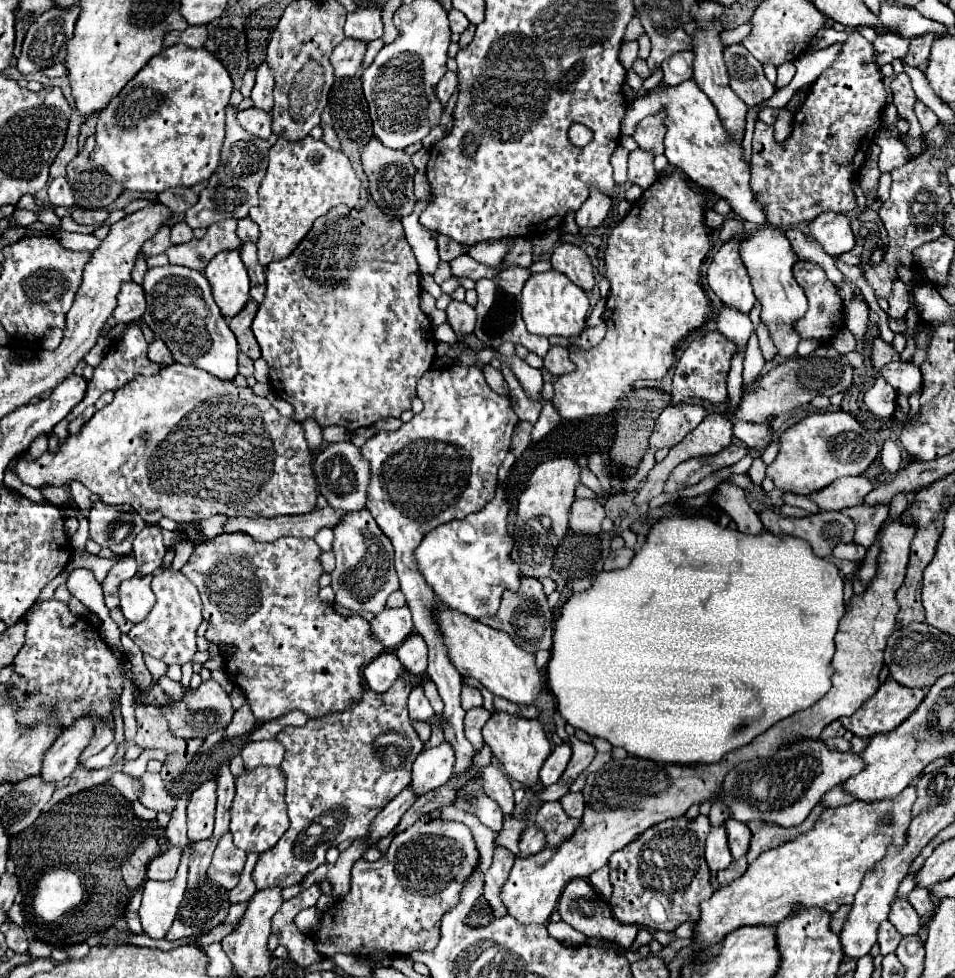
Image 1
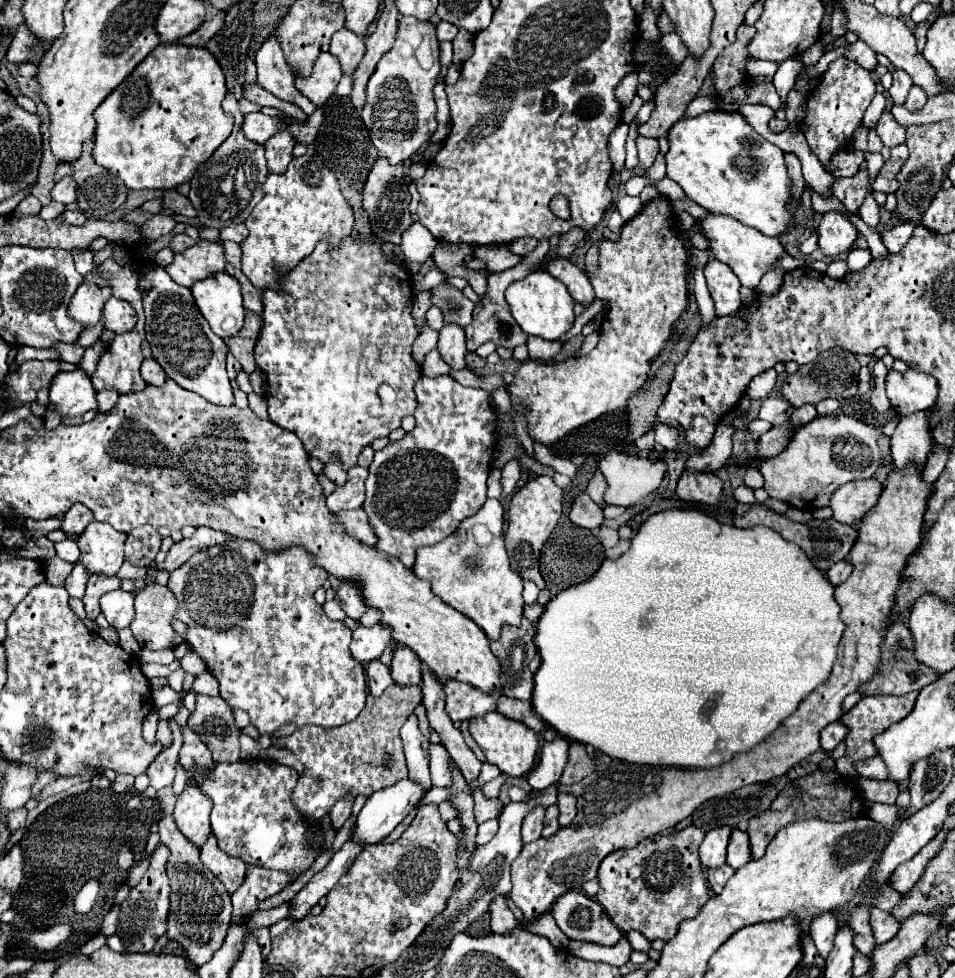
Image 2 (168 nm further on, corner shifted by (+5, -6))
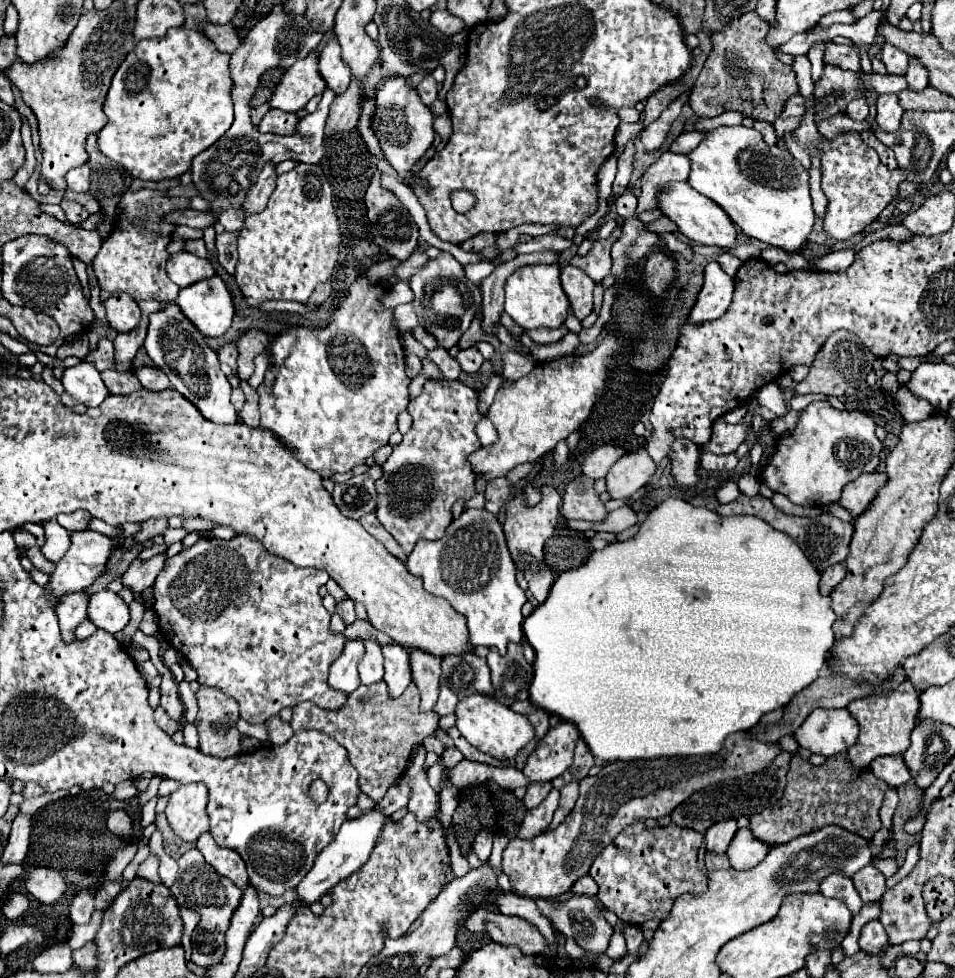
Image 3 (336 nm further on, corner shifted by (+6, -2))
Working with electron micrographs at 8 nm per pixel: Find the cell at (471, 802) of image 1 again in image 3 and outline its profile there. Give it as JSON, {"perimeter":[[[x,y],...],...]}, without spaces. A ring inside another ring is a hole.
{"perimeter":[[[479,831],[479,835],[475,837],[475,843],[473,843],[473,851],[477,853],[477,857],[481,861],[485,861],[491,855],[491,845],[493,845],[493,835],[485,833],[485,831]]]}

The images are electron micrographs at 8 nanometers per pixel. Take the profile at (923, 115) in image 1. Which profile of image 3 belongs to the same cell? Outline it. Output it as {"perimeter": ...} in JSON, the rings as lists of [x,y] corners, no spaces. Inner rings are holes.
{"perimeter":[[[915,59],[909,61],[909,69],[907,69],[905,79],[907,79],[911,91],[923,91],[929,85],[929,81],[927,81],[927,69],[919,61],[915,61]]]}

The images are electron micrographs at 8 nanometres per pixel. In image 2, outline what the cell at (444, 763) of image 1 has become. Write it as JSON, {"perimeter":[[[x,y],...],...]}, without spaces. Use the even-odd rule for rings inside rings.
{"perimeter":[[[410,779],[396,783],[396,787],[376,791],[368,797],[356,817],[352,841],[364,847],[380,843],[410,813],[410,809],[416,807],[416,799],[420,799],[420,787]]]}

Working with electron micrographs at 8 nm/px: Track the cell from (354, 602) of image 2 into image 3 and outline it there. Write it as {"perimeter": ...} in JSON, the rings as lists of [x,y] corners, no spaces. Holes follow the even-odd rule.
{"perimeter":[[[345,599],[345,601],[341,601],[339,605],[337,605],[337,611],[341,613],[341,617],[345,619],[345,623],[349,625],[349,623],[353,623],[357,617],[355,617],[355,609],[353,609],[353,601],[351,599]]]}

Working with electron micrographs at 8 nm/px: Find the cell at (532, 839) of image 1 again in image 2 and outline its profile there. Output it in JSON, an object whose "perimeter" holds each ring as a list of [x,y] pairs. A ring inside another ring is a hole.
{"perimeter":[[[538,805],[538,807],[534,807],[534,809],[524,817],[524,821],[522,821],[522,841],[524,841],[524,843],[532,843],[532,841],[540,839],[544,813],[546,813],[546,807]]]}

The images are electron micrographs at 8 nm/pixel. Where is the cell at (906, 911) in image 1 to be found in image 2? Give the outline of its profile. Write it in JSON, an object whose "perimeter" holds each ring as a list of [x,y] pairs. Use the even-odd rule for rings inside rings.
{"perimeter":[[[872,907],[872,911],[870,911],[870,927],[872,927],[872,933],[876,937],[876,943],[882,945],[882,943],[890,941],[898,933],[900,923],[896,923],[896,919],[892,919],[890,913],[884,913],[884,911]]]}

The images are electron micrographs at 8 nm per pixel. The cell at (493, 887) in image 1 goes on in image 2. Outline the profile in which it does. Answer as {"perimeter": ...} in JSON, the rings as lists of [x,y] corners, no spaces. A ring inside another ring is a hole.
{"perimeter":[[[500,897],[500,899],[496,899],[496,903],[492,903],[490,925],[492,925],[492,931],[500,933],[500,935],[506,935],[506,933],[514,931],[516,927],[520,927],[514,913],[506,905],[506,897]]]}

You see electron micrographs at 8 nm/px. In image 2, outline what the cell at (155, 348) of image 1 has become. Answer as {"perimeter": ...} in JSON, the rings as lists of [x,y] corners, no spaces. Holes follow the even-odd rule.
{"perimeter":[[[146,359],[140,367],[140,375],[142,379],[148,383],[148,385],[154,385],[154,387],[162,387],[164,381],[166,381],[166,375],[162,371],[162,367],[154,361],[154,359]]]}

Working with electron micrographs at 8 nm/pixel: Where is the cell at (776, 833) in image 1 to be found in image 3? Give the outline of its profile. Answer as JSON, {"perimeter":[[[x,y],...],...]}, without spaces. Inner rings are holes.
{"perimeter":[[[845,753],[829,757],[819,767],[811,765],[809,761],[803,761],[799,755],[793,755],[783,799],[775,807],[769,807],[759,815],[753,815],[749,829],[757,839],[761,839],[767,845],[787,843],[801,833],[809,833],[831,823],[843,825],[849,831],[855,831],[865,839],[871,839],[873,833],[881,829],[879,809],[883,801],[883,791],[887,787],[889,785],[877,779],[871,771],[851,767]]]}

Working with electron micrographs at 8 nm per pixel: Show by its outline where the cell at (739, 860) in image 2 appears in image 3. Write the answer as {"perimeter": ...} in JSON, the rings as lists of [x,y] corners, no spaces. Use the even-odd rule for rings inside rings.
{"perimeter":[[[739,829],[727,849],[727,855],[733,869],[749,869],[761,863],[767,851],[769,845],[763,845],[759,839],[755,839],[755,835],[751,835],[749,829]]]}

